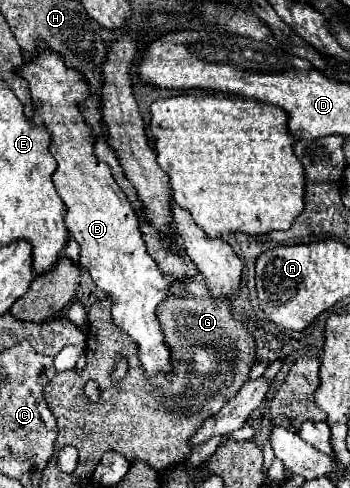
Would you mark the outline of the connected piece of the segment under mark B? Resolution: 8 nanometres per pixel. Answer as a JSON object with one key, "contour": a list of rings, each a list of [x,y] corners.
{"contour":[[[41,52],[37,60],[25,62],[17,74],[29,82],[35,112],[51,134],[49,152],[57,160],[53,184],[67,206],[67,230],[81,246],[79,266],[89,270],[93,282],[113,300],[111,316],[115,324],[119,324],[119,328],[137,342],[145,374],[155,376],[157,372],[169,372],[169,348],[165,346],[165,336],[155,318],[155,308],[165,300],[169,280],[147,254],[137,216],[129,200],[123,196],[123,190],[113,180],[109,166],[99,164],[93,154],[93,130],[83,122],[77,108],[79,100],[89,96],[89,86],[81,74],[65,68],[61,58],[53,56],[53,52]]]}

